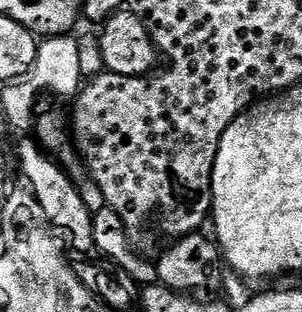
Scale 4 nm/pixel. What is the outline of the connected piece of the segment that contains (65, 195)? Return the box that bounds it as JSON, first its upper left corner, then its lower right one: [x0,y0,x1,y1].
[18,141,95,254]

